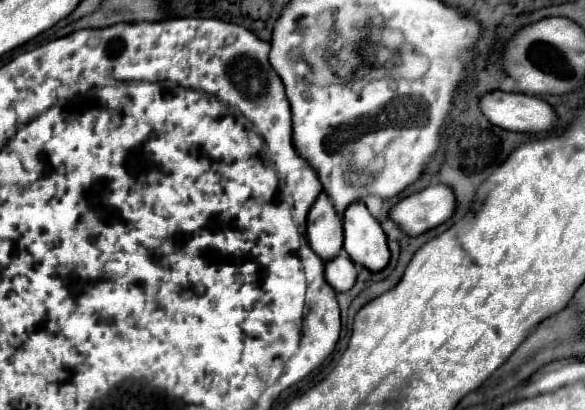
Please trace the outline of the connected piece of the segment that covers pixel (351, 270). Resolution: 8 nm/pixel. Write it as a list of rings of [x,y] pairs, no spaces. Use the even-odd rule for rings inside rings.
[[[344,250],[336,258],[326,262],[326,282],[338,292],[350,290],[356,282],[356,276],[358,276],[358,268]]]

